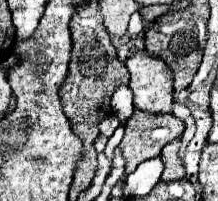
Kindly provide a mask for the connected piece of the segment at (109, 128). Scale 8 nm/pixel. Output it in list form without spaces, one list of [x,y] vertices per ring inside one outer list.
[[[110,115],[100,122],[99,130],[101,134],[104,134],[107,138],[110,138],[120,125],[121,124],[118,118],[115,115]]]

